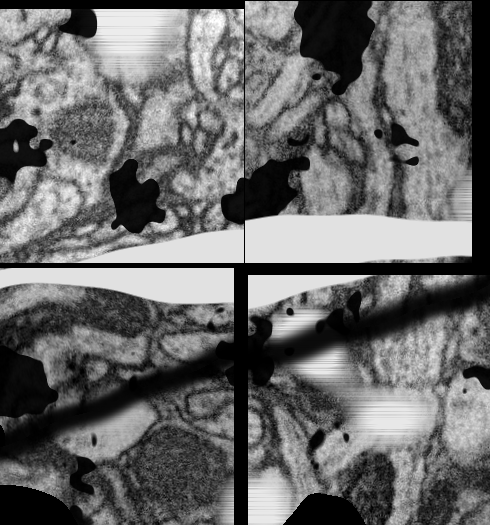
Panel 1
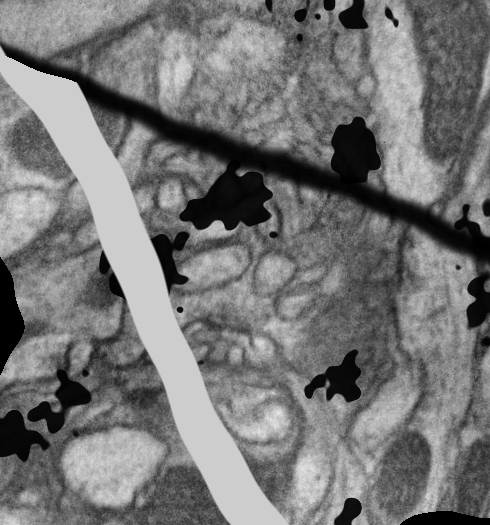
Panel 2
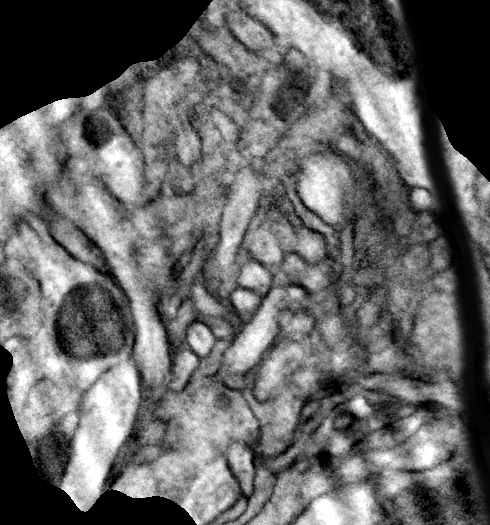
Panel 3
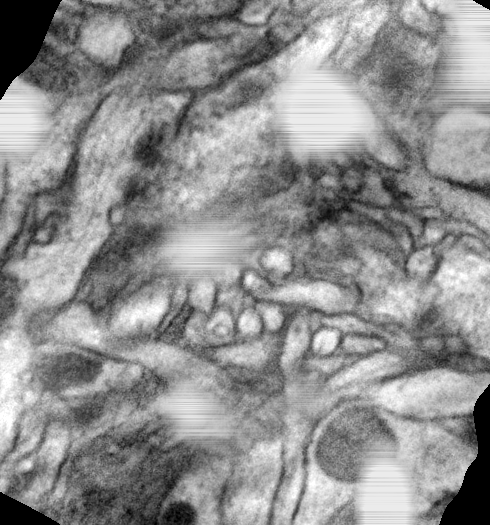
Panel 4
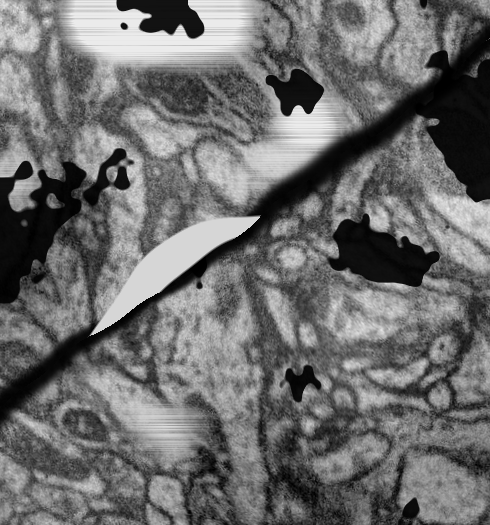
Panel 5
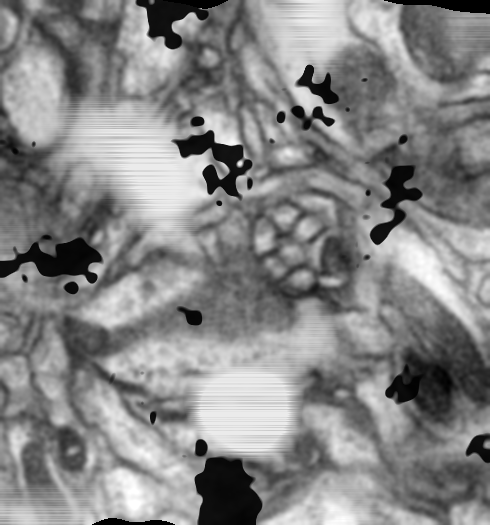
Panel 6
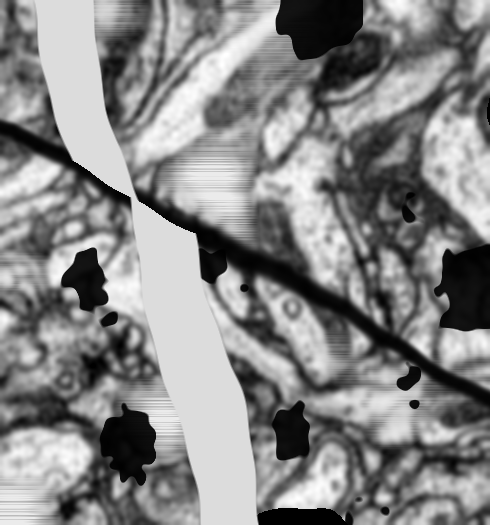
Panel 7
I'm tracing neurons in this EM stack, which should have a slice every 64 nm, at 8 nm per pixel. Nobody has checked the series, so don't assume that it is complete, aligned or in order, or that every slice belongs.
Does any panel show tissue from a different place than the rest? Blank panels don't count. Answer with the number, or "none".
none

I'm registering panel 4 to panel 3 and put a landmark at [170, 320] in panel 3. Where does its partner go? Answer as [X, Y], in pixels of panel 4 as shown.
[321, 374]

